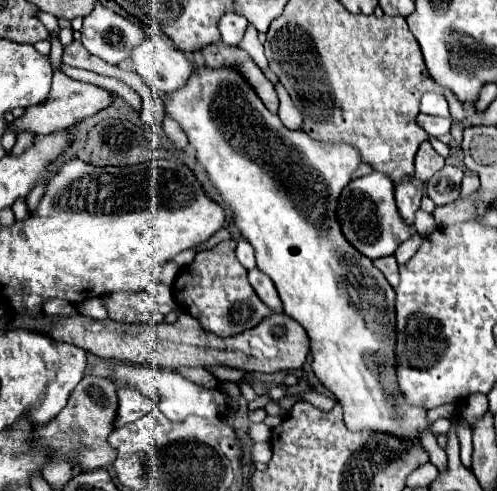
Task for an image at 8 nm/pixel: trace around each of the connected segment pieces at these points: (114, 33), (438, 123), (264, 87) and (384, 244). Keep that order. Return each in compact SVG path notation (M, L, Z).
M99 2L95 10L83 18L81 42L97 58L119 64L129 58L131 48L143 40L143 30L139 24L103 8Z
M419 114L417 124L431 136L439 138L451 130L451 118L441 118L441 116L429 116L429 114Z
M215 42L211 46L205 46L201 50L201 54L205 58L205 66L211 66L211 68L237 66L239 72L247 78L247 82L255 88L255 92L259 94L263 104L271 112L277 112L279 98L277 98L273 84L265 78L265 74L257 68L257 64L249 58L249 54L245 50L241 50L239 46L227 46L223 42Z
M371 172L363 178L351 180L339 196L337 216L347 240L351 240L351 244L371 260L391 256L399 244L417 234L415 226L407 224L399 216L393 194L393 182L389 176L383 176L383 172Z

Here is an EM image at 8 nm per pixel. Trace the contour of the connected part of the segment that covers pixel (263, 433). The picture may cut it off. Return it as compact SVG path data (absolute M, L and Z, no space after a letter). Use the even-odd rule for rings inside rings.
M251 424L249 426L249 436L255 442L269 442L271 440L271 428L265 424Z

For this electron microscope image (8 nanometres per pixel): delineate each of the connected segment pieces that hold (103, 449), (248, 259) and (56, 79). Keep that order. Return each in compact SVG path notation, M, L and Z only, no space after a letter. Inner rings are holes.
M83 376L83 380L71 392L67 406L59 412L59 416L51 420L51 424L43 428L35 428L31 432L31 438L35 444L53 448L61 456L75 454L73 472L103 468L115 460L115 450L107 444L107 436L113 430L111 424L115 418L115 410L117 410L117 396L115 396L113 380L97 378L97 376Z
M239 240L239 242L237 242L237 258L239 258L239 262L241 262L241 264L243 264L247 270L255 268L253 246L251 246L247 240Z
M55 38L55 42L51 42L51 54L49 54L55 74L53 74L53 86L51 86L51 92L49 92L47 100L41 102L41 104L37 104L37 106L27 108L21 118L17 118L15 122L11 122L7 126L7 130L15 130L15 134L31 132L33 136L53 134L53 132L71 128L73 124L81 122L87 116L93 116L95 112L99 112L99 110L103 110L103 108L107 108L111 104L111 92L109 90L93 86L93 84L85 84L85 82L79 82L79 80L73 80L67 74L63 74L61 72L61 64L63 64L61 56L63 56L63 46Z

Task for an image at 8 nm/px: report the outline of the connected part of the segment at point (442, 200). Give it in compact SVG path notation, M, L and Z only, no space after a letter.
M447 164L445 168L441 168L441 170L427 182L427 194L429 194L429 198L431 198L437 206L453 202L455 198L459 198L461 178L463 178L463 170L457 168L457 166Z

